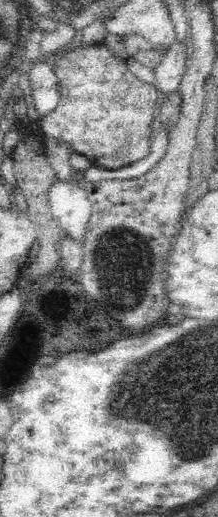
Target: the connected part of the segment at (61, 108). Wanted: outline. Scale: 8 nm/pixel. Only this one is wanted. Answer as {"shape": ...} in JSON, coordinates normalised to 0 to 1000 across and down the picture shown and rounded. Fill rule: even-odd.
{"shape":[[[477,81],[312,99],[303,106],[252,118],[248,141],[275,166],[271,201],[183,234],[188,253],[225,275],[280,271],[280,279],[317,279],[317,286],[339,296],[376,298],[422,309],[422,319],[491,329],[564,325],[683,298],[702,263],[688,240],[706,228],[720,228],[739,188],[697,162],[619,149],[583,133],[583,122],[528,110]]]}

